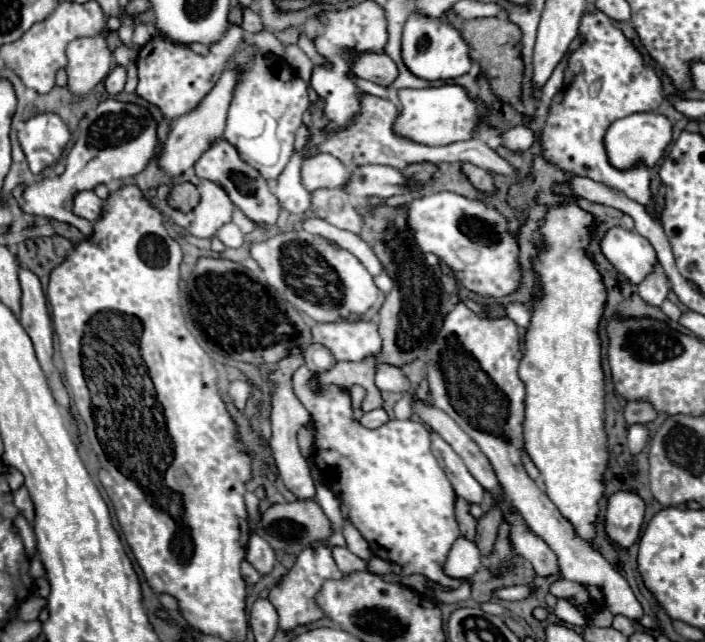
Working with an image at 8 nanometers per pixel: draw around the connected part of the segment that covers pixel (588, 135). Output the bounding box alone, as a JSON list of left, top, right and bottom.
[541,10,663,206]

